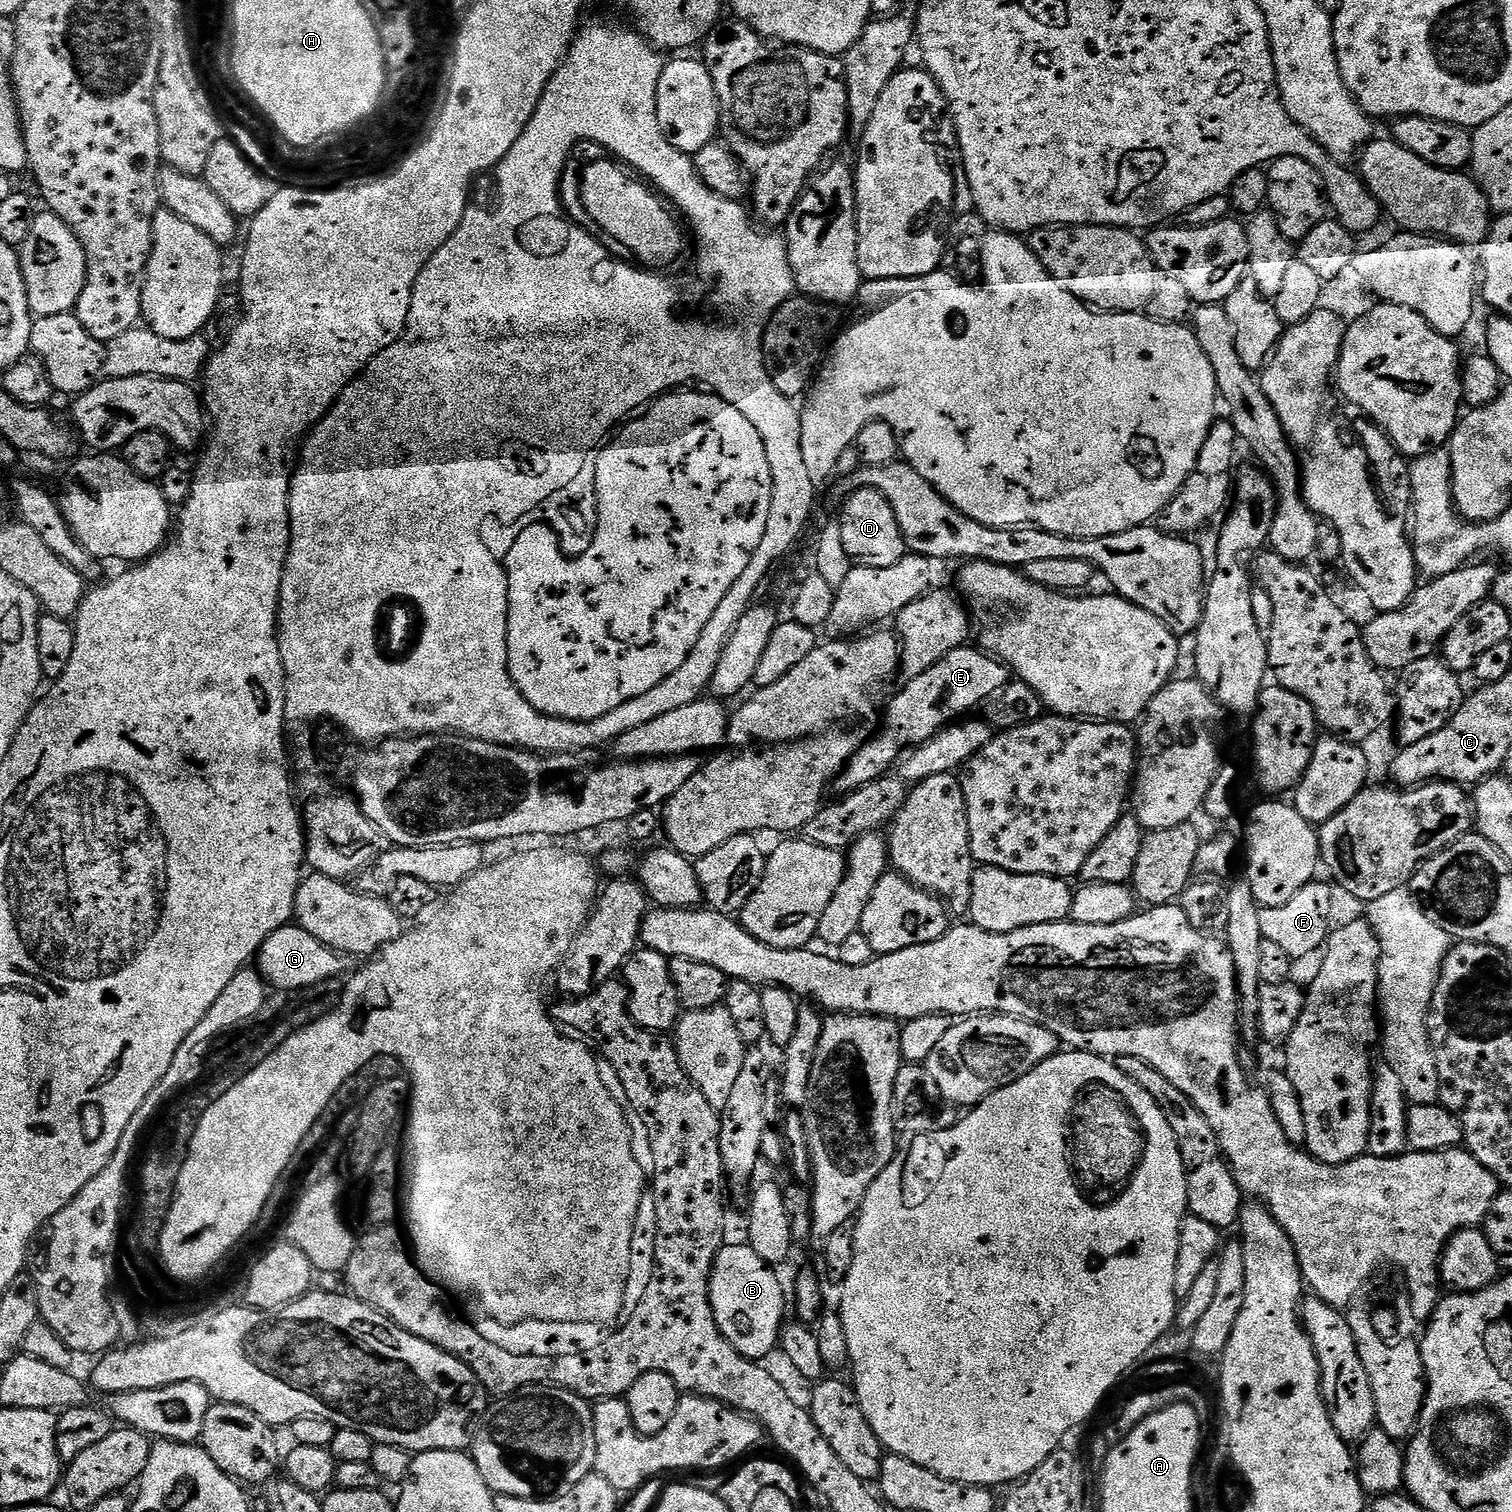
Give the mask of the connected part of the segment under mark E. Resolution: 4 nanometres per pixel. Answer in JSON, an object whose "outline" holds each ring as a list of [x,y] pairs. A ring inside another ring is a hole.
{"outline":[[[979,647],[955,648],[930,670],[911,677],[908,685],[893,698],[884,712],[884,725],[873,740],[865,739],[851,762],[836,777],[835,791],[854,792],[870,782],[882,779],[897,767],[898,761],[917,744],[924,744],[942,728],[959,721],[971,708],[979,709],[984,701],[1009,683],[1010,672],[995,656]]]}

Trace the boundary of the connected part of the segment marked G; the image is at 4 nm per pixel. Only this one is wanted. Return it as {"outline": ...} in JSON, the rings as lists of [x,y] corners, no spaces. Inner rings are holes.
{"outline":[[[292,922],[274,930],[274,934],[270,934],[266,942],[262,942],[258,953],[259,960],[258,971],[264,977],[265,985],[272,987],[273,984],[280,992],[296,992],[299,988],[312,988],[315,984],[324,986],[328,979],[345,975],[345,957],[318,942],[314,934],[306,934],[306,930]]]}

